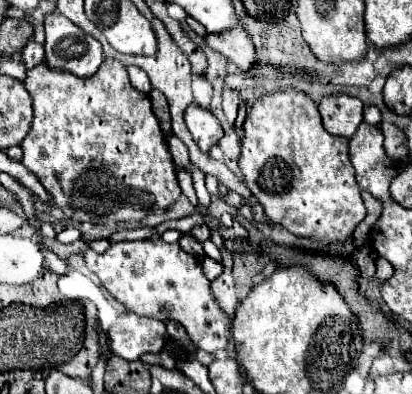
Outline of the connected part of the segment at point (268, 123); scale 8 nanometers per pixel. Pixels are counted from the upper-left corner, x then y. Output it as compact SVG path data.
M280 87L274 93L262 95L252 105L244 121L238 167L248 189L254 193L254 197L258 197L270 221L284 225L298 237L314 237L328 243L346 241L348 237L352 237L356 225L366 217L366 207L360 197L360 187L348 155L348 143L348 139L338 139L322 127L318 105L308 93L294 87Z

